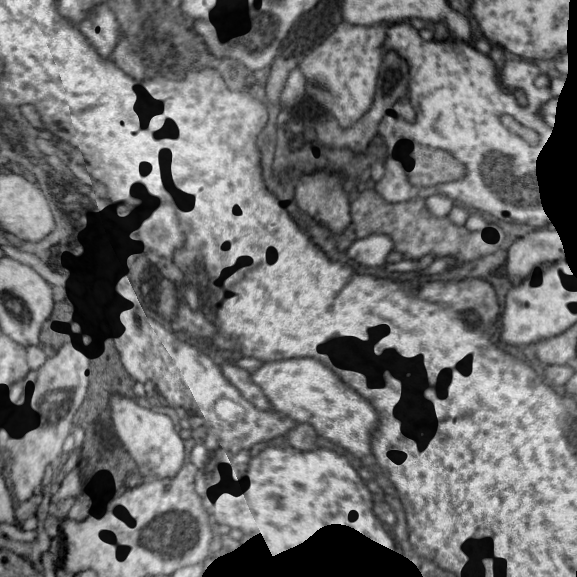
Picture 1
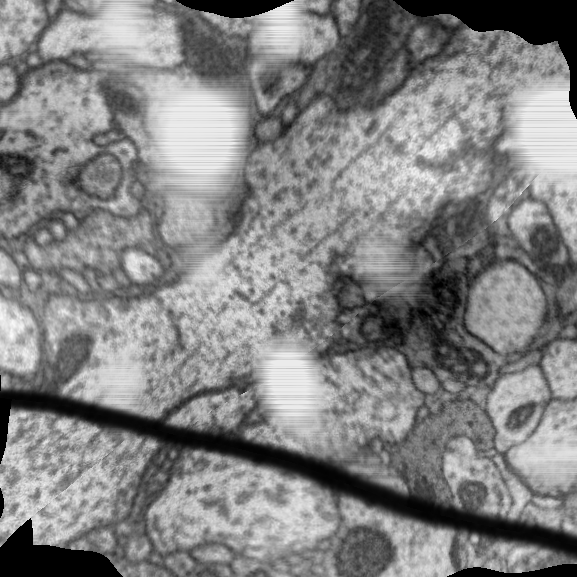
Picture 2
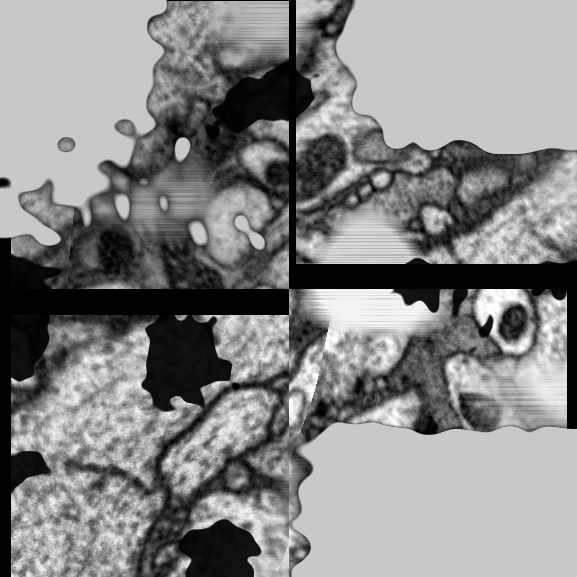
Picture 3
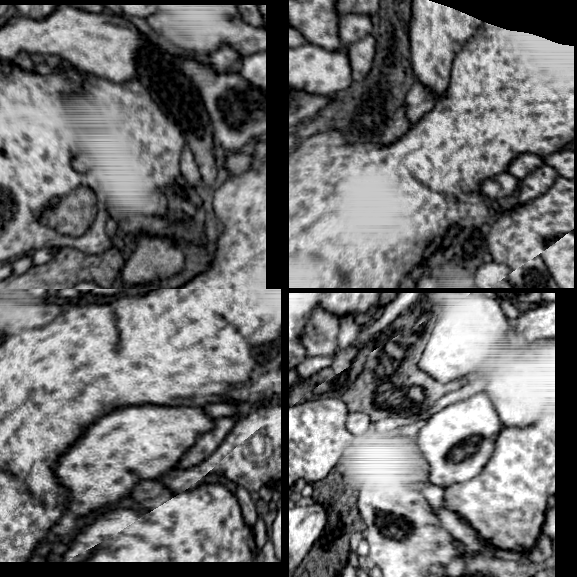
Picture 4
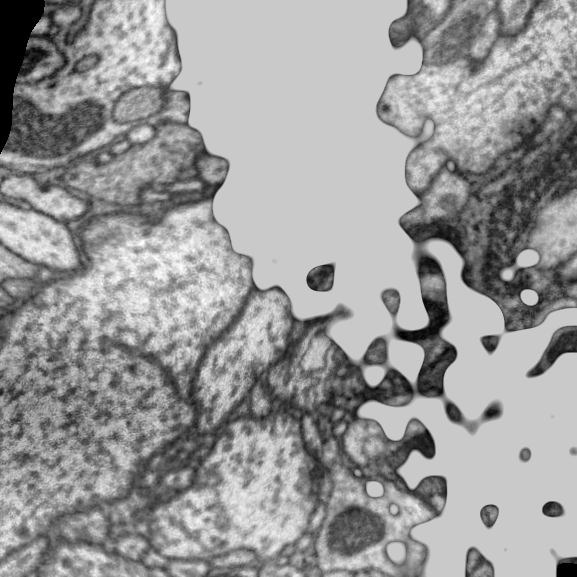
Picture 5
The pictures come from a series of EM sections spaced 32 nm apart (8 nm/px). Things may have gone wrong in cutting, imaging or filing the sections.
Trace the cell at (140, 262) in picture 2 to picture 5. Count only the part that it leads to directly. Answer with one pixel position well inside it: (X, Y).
(219, 170)

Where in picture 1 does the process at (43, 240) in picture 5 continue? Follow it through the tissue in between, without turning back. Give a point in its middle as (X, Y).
(543, 306)

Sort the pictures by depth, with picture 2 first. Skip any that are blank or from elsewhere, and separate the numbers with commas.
2, 4, 1, 3, 5

